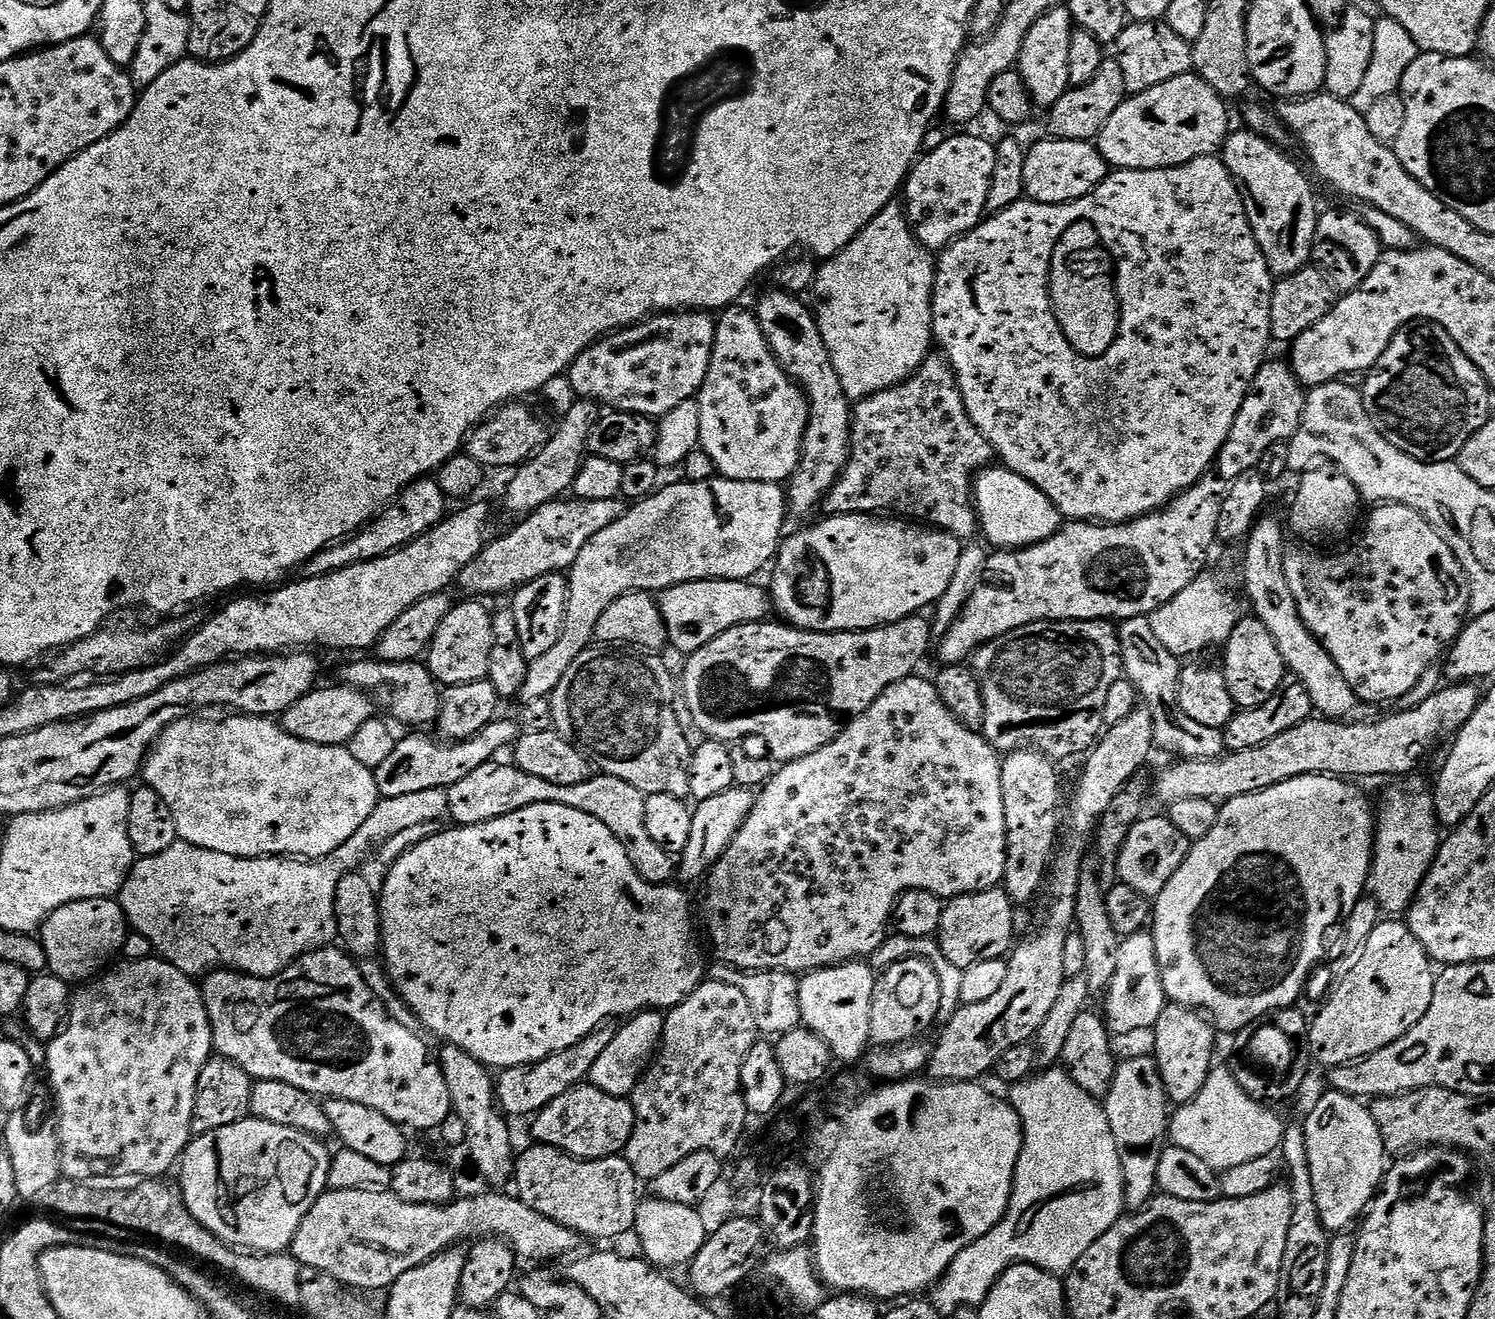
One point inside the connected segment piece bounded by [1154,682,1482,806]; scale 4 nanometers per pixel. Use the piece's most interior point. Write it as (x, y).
(1318, 746)

